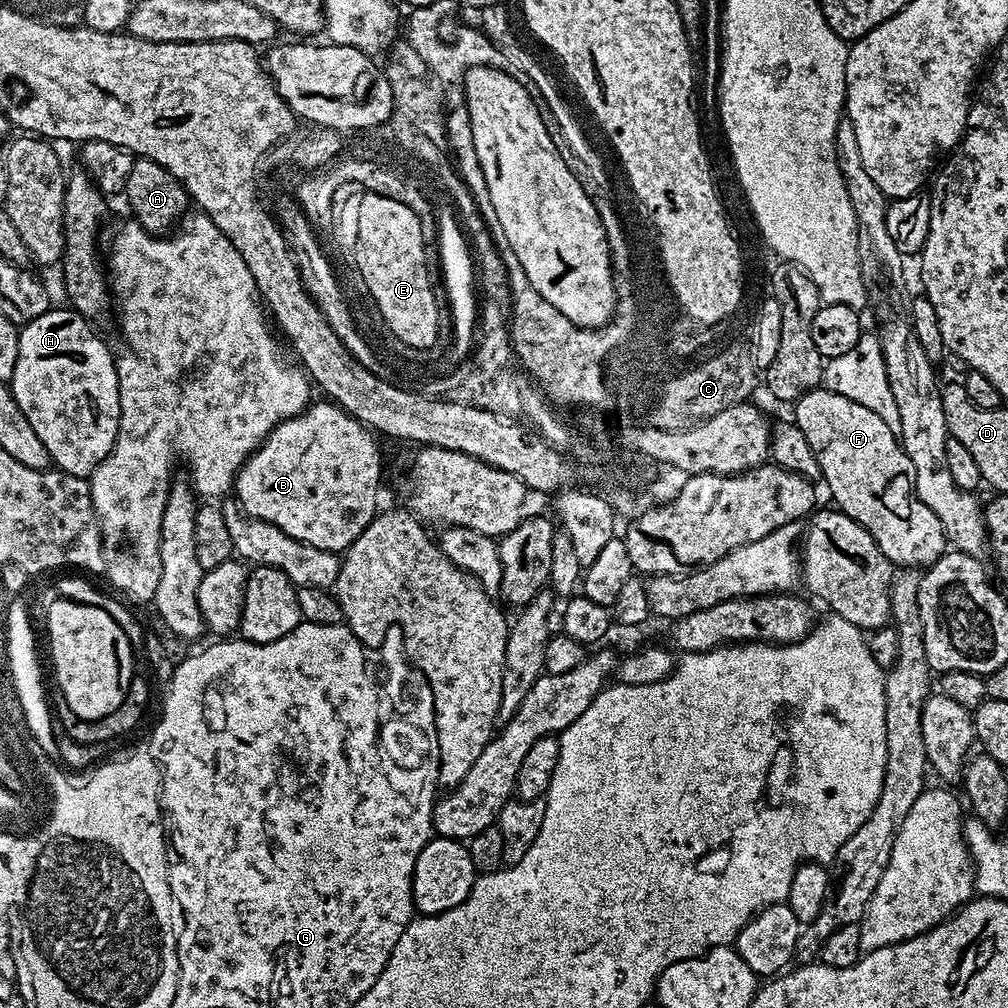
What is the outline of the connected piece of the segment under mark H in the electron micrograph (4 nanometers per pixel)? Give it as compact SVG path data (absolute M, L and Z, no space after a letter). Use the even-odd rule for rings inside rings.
M52 306L38 318L31 320L29 324L23 325L18 338L18 366L14 366L14 374L10 381L12 399L18 402L22 414L26 414L26 422L30 422L30 426L34 426L34 434L38 434L38 438L42 438L42 446L46 446L52 464L61 472L85 478L91 477L92 471L110 454L116 441L118 422L120 421L120 395L118 394L118 374L116 373L114 352L113 349L110 350L104 345L103 338L88 324L91 323L71 307L56 308L56 306Z

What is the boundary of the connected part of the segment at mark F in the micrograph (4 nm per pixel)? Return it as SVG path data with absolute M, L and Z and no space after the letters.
M825 386L807 392L801 400L795 401L794 408L794 423L806 436L810 449L816 452L823 483L828 483L828 492L832 495L831 503L861 524L870 538L878 542L878 550L882 550L882 554L886 554L894 566L923 569L933 564L946 550L942 522L938 522L938 514L934 514L934 510L930 510L930 506L918 498L916 482L912 478L914 466L900 447L898 436L890 432L882 418Z

